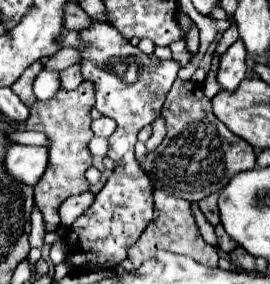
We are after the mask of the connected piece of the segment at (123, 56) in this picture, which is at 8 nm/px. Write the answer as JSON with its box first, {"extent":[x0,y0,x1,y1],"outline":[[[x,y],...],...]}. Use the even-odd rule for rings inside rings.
{"extent":[58,20,180,268],"outline":[[[92,20],[92,24],[80,32],[62,28],[58,44],[60,48],[76,48],[82,52],[78,64],[82,78],[94,84],[94,108],[102,116],[114,118],[118,122],[116,132],[108,138],[108,156],[116,166],[104,188],[96,194],[96,202],[70,226],[70,230],[78,236],[80,248],[84,252],[92,252],[92,268],[116,268],[126,258],[126,250],[152,222],[152,184],[134,156],[134,144],[138,132],[160,116],[162,104],[178,76],[180,64],[174,60],[160,60],[154,54],[144,54],[140,48],[124,40],[114,26],[100,20]],[[112,68],[128,70],[124,70],[124,74],[118,74],[118,70]]]}

